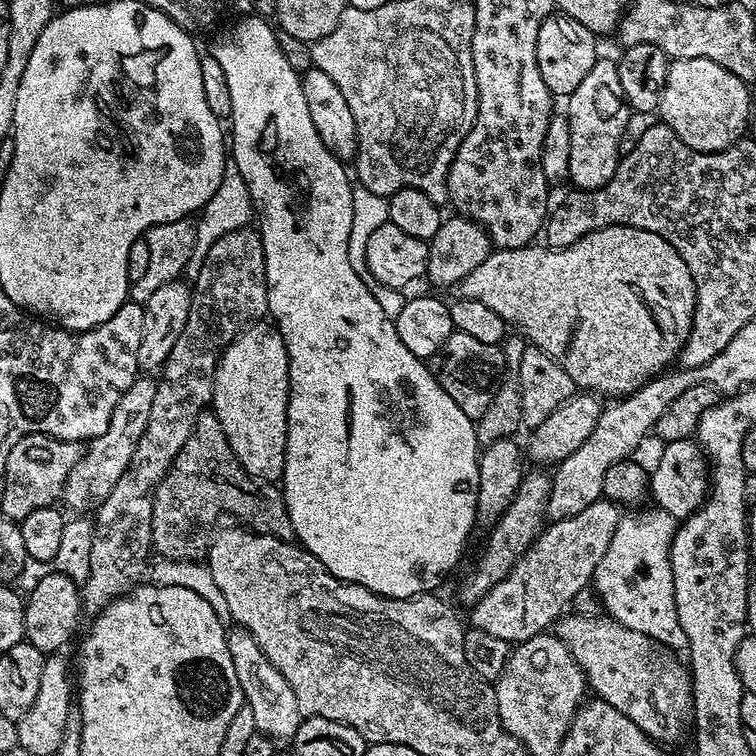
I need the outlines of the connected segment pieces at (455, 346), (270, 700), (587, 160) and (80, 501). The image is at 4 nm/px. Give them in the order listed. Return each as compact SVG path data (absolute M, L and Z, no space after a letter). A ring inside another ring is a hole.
M453 331L452 337L440 347L431 365L439 391L450 394L450 398L458 402L464 417L472 422L486 414L486 406L490 406L497 388L502 383L500 371L503 373L505 368L503 351L497 345L478 342L478 338L470 338L470 334L458 331Z
M236 626L233 629L228 632L230 658L234 662L234 674L238 674L238 686L242 686L244 703L248 704L250 711L254 713L254 726L257 733L276 742L279 740L291 741L293 734L298 730L302 717L298 710L298 698L294 698L294 690L290 690L290 682L286 682L286 678L282 678L278 666L274 666L274 662L270 662L270 658L266 658L266 654L262 654L262 648L258 646L258 642L254 642L254 638L245 628Z
M597 59L596 65L582 78L578 90L567 97L566 115L570 126L570 170L568 180L576 183L577 189L593 192L595 188L606 186L614 178L614 170L622 155L624 127L630 109L624 103L618 82L617 61Z
M138 378L128 387L124 397L114 406L108 429L100 436L91 437L90 443L83 449L79 462L70 470L70 478L66 478L63 503L68 503L76 514L92 514L110 498L110 490L118 478L130 466L130 458L134 458L134 450L138 447L138 438L142 438L142 430L146 430L146 422L150 422L150 406L154 403L157 381L152 378Z

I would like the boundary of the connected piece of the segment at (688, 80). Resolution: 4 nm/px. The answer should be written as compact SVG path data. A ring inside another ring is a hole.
M710 58L672 60L668 66L666 83L660 92L658 116L670 130L674 130L678 138L682 138L682 142L686 142L686 146L699 152L723 152L725 148L733 147L745 135L744 127L748 124L748 111L752 108L748 88L749 85L745 80L730 74L730 70L718 66L718 62L710 62Z

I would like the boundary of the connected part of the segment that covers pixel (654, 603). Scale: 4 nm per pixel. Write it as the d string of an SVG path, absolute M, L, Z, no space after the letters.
M658 506L651 510L653 512L636 512L633 516L621 515L618 530L614 530L614 538L610 538L610 546L606 546L606 554L602 554L602 562L598 562L598 570L592 576L591 587L603 611L612 619L622 622L622 626L630 630L638 630L638 634L646 634L657 645L680 654L687 649L688 643L678 622L678 610L674 606L674 578L668 561L668 551L678 522Z

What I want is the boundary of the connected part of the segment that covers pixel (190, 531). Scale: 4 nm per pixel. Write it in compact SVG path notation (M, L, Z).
M205 410L194 426L186 446L174 458L172 468L162 478L152 507L152 547L165 560L205 559L210 533L223 512L237 516L241 525L261 536L292 540L292 523L284 493L275 483L256 480L238 462L215 412Z

